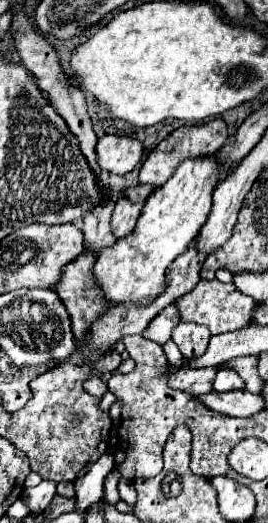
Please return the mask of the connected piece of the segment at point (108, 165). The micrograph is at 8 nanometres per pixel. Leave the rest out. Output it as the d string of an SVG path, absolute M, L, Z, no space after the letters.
M105 135L97 143L99 167L107 173L125 175L133 171L141 155L143 155L143 143L139 139Z

